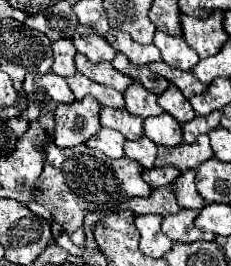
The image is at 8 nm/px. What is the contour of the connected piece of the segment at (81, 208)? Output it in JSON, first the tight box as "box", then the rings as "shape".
{"box":[35,143,151,247],"shape":[[[47,143],[43,151],[45,151],[45,165],[43,173],[35,183],[35,201],[51,211],[53,221],[57,221],[67,231],[69,239],[77,247],[85,245],[83,217],[87,213],[115,211],[127,199],[147,197],[151,193],[151,187],[141,177],[143,167],[137,161],[131,161],[129,157],[109,159],[103,157],[103,153],[99,153],[97,149],[91,149],[87,145],[61,149],[55,143]]]}

